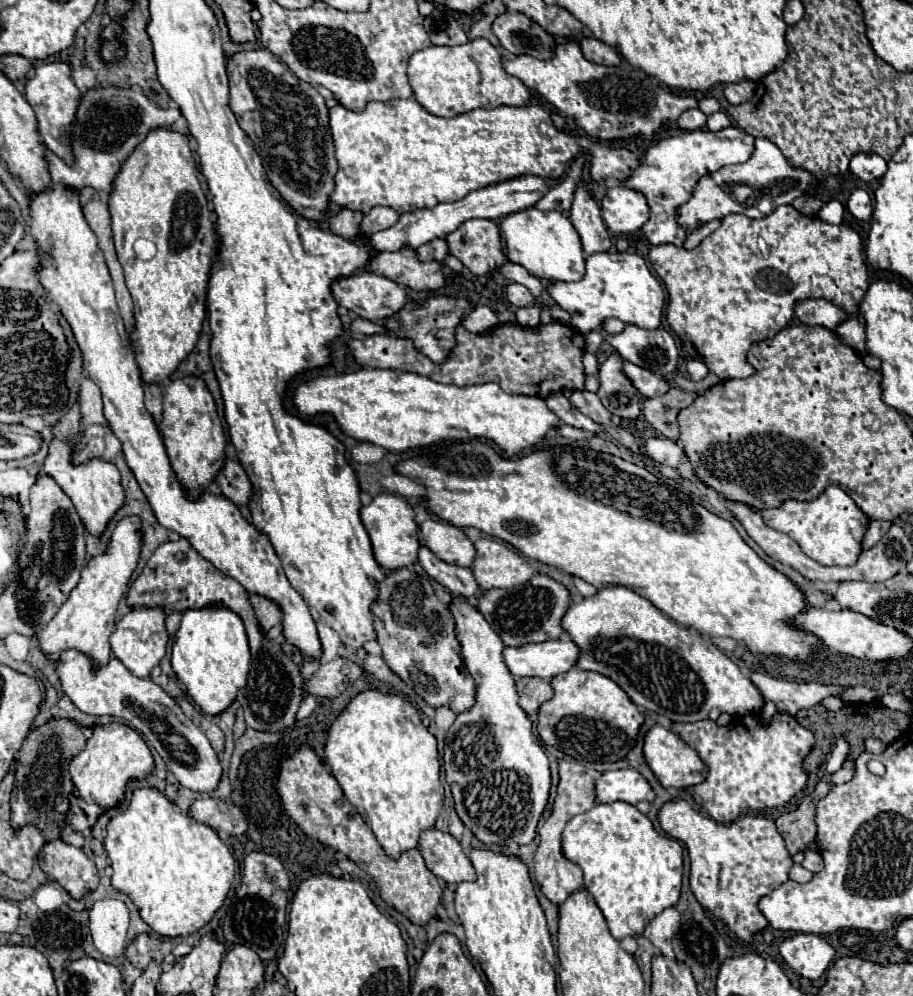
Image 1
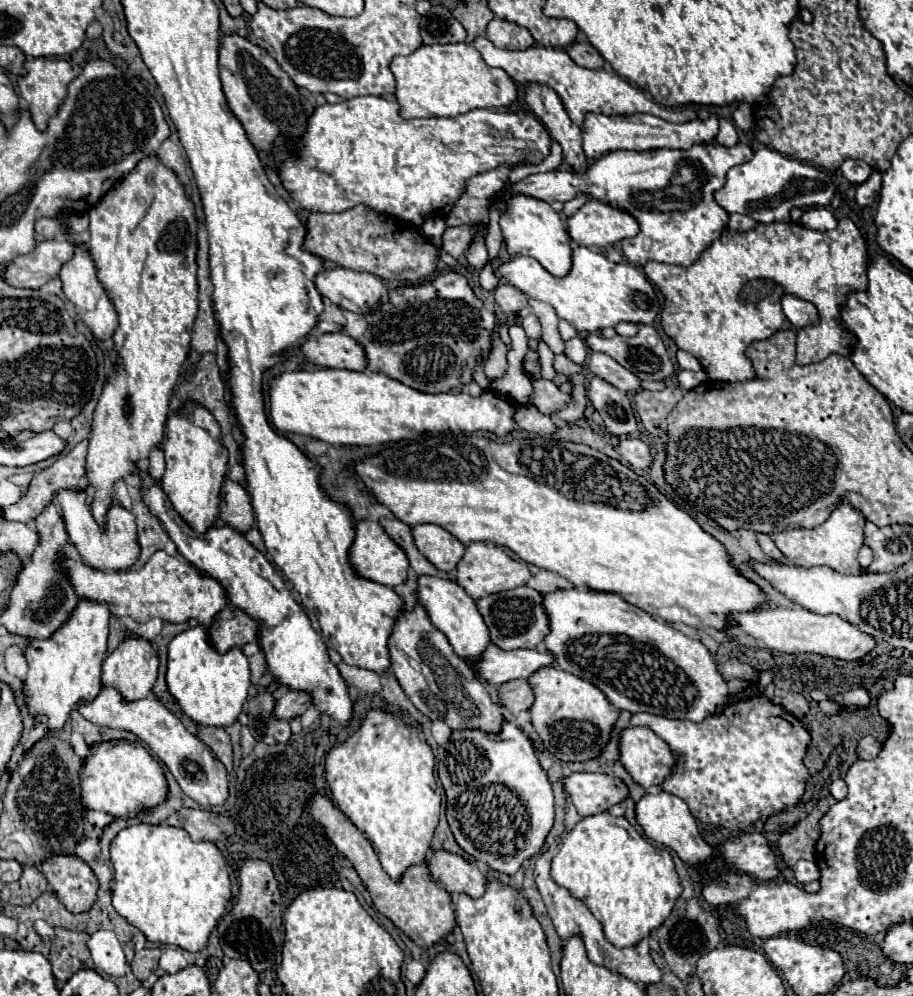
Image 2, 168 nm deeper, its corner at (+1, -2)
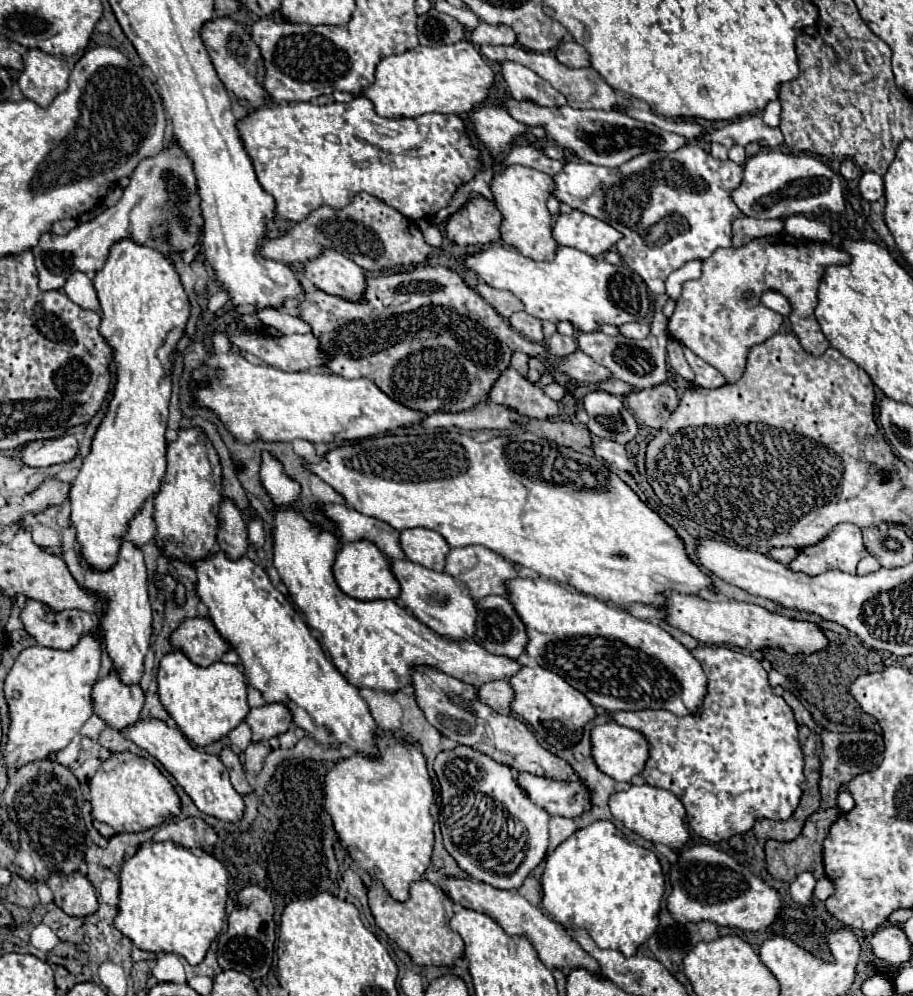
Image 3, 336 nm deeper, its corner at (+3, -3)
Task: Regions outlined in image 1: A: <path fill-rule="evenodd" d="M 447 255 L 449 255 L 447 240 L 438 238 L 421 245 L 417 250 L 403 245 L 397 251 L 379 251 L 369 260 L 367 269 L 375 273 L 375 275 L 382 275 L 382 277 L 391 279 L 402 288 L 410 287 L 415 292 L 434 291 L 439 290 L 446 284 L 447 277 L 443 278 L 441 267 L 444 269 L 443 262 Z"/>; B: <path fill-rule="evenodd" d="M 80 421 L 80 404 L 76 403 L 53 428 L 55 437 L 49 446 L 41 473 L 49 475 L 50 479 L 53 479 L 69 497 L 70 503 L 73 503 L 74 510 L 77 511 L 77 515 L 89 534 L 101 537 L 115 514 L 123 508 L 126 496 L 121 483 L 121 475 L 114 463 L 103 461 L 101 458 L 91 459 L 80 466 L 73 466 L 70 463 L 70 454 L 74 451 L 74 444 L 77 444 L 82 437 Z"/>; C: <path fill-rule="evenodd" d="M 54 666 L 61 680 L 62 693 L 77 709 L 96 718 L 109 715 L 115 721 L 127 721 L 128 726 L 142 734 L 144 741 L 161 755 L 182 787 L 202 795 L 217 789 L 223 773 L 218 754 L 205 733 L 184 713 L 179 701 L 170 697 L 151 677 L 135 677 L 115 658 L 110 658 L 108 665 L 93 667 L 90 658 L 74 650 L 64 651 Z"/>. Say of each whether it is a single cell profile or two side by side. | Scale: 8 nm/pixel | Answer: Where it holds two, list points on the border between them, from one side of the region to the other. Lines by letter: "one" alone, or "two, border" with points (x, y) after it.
A: two, border (416, 250), (415, 254), (420, 260), (436, 260), (442, 263)
B: one
C: one

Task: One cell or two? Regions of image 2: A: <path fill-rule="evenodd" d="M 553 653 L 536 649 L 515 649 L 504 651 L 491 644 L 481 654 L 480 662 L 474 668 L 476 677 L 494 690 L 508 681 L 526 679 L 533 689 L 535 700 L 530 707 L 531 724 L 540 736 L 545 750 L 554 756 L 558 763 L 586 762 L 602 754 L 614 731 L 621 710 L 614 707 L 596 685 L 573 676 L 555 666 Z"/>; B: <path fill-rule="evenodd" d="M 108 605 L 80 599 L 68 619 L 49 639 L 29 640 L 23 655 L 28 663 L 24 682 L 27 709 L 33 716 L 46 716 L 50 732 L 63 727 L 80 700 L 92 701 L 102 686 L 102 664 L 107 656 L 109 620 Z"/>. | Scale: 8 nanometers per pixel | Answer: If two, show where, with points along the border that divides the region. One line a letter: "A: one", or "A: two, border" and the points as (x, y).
A: two, border (554, 666), (538, 668), (527, 679)
B: one

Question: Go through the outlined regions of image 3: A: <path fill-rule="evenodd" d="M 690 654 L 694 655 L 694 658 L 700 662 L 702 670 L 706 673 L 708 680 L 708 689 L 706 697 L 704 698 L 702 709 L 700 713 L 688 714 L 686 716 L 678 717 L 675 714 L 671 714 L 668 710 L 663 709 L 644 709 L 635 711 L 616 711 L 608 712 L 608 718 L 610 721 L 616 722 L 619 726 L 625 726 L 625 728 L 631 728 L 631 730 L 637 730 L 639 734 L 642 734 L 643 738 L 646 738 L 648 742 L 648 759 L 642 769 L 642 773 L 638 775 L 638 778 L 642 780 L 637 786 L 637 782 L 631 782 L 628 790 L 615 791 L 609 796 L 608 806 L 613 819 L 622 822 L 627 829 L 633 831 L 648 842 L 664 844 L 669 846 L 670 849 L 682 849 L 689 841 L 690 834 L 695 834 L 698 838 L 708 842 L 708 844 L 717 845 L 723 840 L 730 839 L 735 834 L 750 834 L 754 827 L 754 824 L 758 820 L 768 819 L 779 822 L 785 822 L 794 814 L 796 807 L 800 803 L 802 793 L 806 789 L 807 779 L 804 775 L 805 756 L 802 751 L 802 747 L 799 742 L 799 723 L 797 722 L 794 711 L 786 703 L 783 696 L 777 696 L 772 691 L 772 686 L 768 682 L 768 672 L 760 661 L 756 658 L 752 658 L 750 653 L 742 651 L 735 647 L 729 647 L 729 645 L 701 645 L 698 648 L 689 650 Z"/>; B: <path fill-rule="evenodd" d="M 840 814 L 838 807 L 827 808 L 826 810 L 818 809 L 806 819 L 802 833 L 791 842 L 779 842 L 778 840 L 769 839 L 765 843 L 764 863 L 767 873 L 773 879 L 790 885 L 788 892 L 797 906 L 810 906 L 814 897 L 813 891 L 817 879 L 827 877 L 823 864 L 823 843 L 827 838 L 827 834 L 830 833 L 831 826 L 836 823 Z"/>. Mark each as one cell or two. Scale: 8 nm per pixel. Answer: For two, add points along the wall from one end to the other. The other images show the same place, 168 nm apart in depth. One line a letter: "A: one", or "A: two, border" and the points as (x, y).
A: two, border (642, 782), (644, 781), (667, 789), (677, 798), (685, 809), (685, 820), (690, 832)
B: two, border (816, 879), (809, 871), (803, 871), (789, 884)

